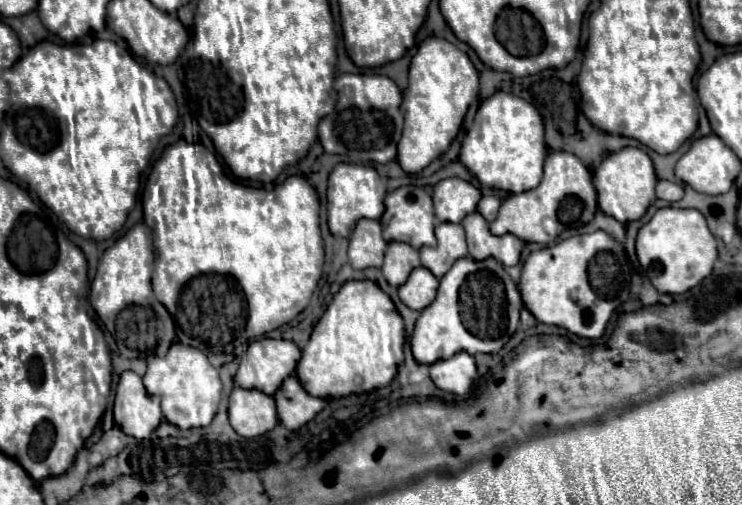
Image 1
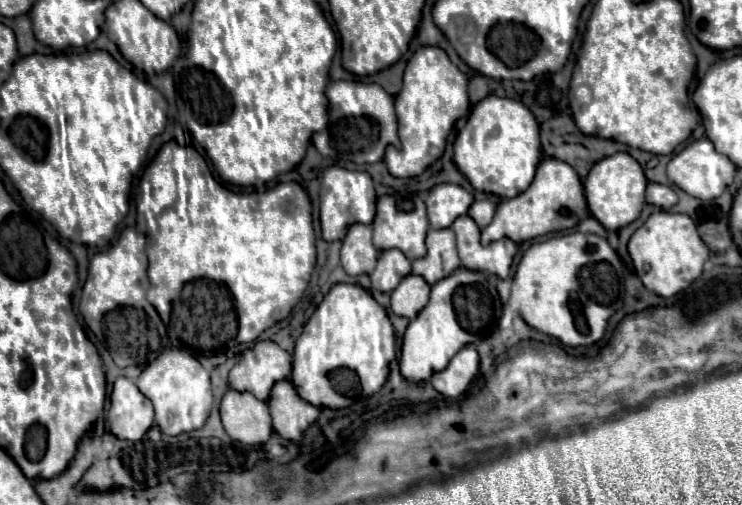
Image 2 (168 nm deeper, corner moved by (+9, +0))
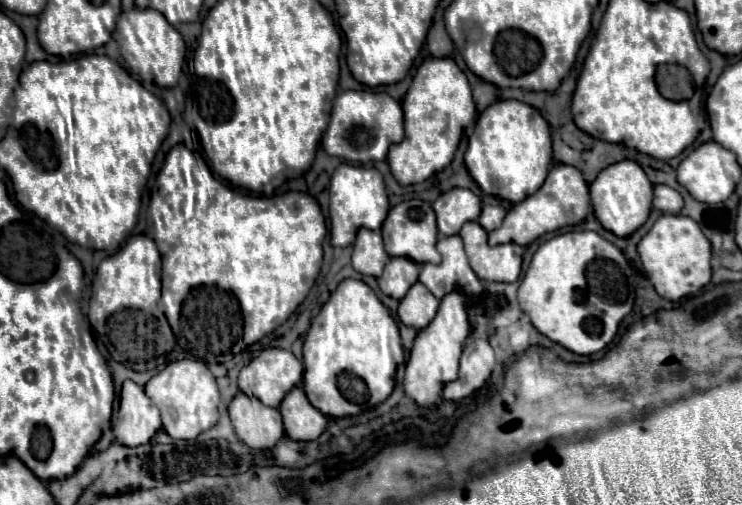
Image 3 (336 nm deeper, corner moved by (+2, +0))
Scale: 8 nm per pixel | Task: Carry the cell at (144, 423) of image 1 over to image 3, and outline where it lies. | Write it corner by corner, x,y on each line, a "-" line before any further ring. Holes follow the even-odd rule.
133,380
123,382
117,422
113,426
115,440
123,446
147,444
151,436
161,430
161,418
157,406
147,398
143,386

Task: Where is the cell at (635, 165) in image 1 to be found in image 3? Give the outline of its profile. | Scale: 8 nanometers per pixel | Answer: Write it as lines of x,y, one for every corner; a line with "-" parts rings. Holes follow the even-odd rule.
621,160
607,166
591,182
591,200
597,220
605,230
621,238
633,234
647,220
651,212
651,198
653,198
653,184
645,176
643,168
633,160

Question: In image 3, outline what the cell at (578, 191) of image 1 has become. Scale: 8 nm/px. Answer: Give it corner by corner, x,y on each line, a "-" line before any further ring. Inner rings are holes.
555,164
545,180
545,184
529,198
523,202
517,202
511,210
508,210
507,216
501,227
488,233
488,243
491,246
517,242
519,246
527,246
529,242
537,240
539,236
559,230
563,226
575,226
585,220
589,214
589,188
587,182
583,180
581,172
573,166
567,164

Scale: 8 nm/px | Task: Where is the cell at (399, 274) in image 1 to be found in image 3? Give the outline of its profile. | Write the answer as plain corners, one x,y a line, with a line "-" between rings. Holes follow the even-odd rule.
391,258
389,266
385,266
385,274
379,278
379,288
383,294
391,298
403,298
419,278
419,264
409,258

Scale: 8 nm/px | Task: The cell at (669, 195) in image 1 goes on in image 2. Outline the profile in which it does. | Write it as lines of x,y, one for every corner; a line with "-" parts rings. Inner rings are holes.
650,182
648,188
646,188
646,202
654,204
654,206
658,206
662,210
670,210
678,202
678,196
670,186

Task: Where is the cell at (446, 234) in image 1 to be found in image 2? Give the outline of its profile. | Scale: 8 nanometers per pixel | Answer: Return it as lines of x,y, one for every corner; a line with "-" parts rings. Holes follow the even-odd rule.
428,230
428,254
412,262
412,274
422,276
430,286
460,268
452,230

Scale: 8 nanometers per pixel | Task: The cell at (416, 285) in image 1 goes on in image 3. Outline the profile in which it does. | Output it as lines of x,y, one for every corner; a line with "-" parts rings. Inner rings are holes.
415,282
405,298
399,300
399,318
403,324
421,330
433,320
437,308
439,300
421,282

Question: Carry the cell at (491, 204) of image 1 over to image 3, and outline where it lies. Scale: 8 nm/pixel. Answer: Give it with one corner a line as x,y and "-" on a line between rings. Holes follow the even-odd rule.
483,206
483,212
481,212
481,216
477,218
477,222
479,222
487,232
491,232
491,230
495,230
495,228
501,226
503,218
505,218
505,210
503,210
501,206

